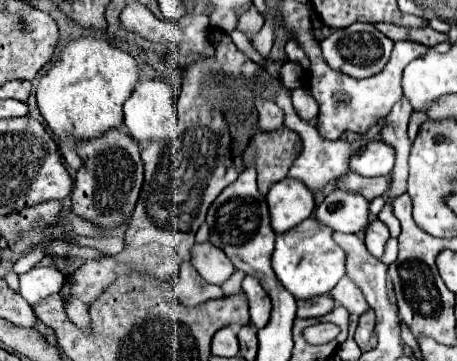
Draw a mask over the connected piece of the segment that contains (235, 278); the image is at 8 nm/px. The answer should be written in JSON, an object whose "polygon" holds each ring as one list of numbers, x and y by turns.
{"polygon":[[235,270,235,272,233,272,233,276,221,284,223,292,227,292,227,296,229,296,229,294,235,294,235,292,239,292,239,290,241,290,241,280,243,280,243,276,245,276,243,272]]}

